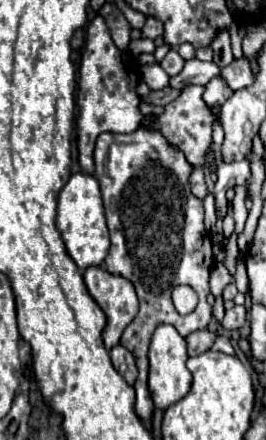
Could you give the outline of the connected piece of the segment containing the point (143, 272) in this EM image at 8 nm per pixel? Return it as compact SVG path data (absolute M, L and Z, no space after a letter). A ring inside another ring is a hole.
M138 128L130 134L100 134L94 150L94 164L94 176L98 178L102 190L112 242L104 268L114 276L130 280L140 300L140 312L124 330L120 344L134 354L138 366L134 410L142 422L150 422L154 414L154 402L148 392L150 338L162 322L178 328L182 336L208 328L212 320L212 308L206 302L210 292L210 266L214 266L212 242L204 228L202 200L190 192L188 176L192 166L158 130ZM180 284L188 284L200 294L196 310L188 316L180 316L170 298L172 288Z

